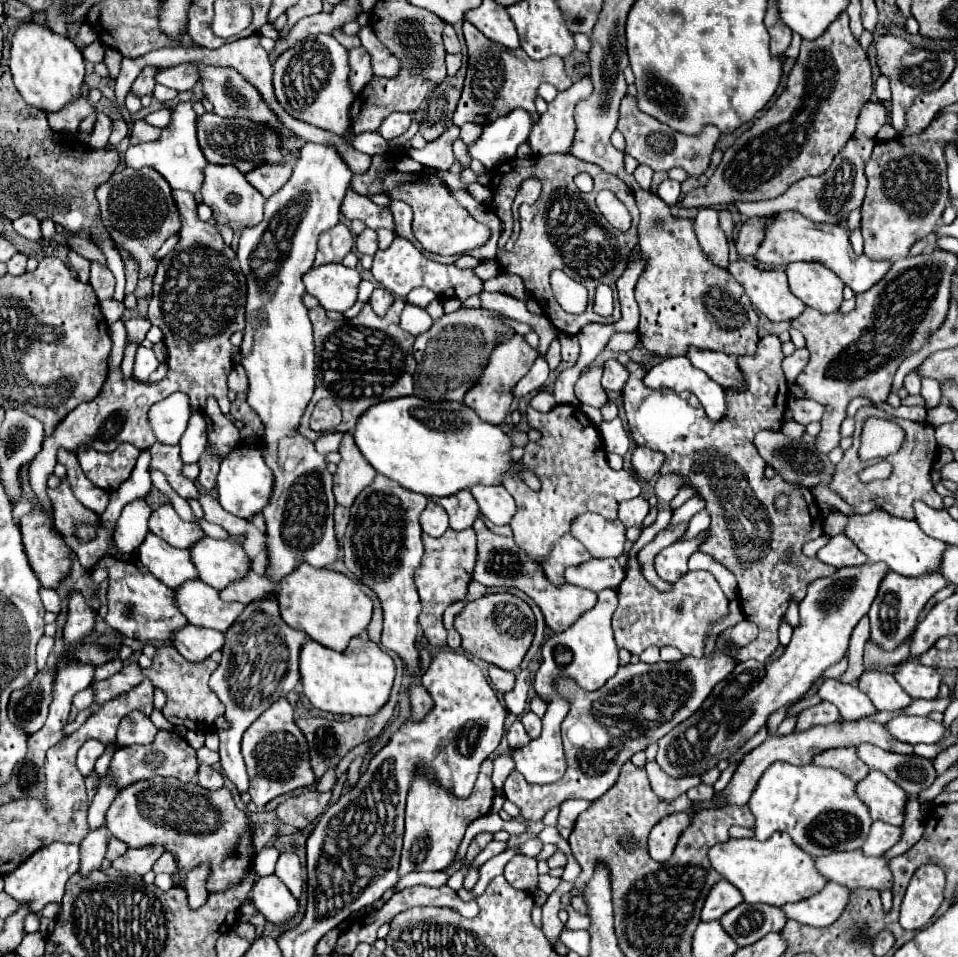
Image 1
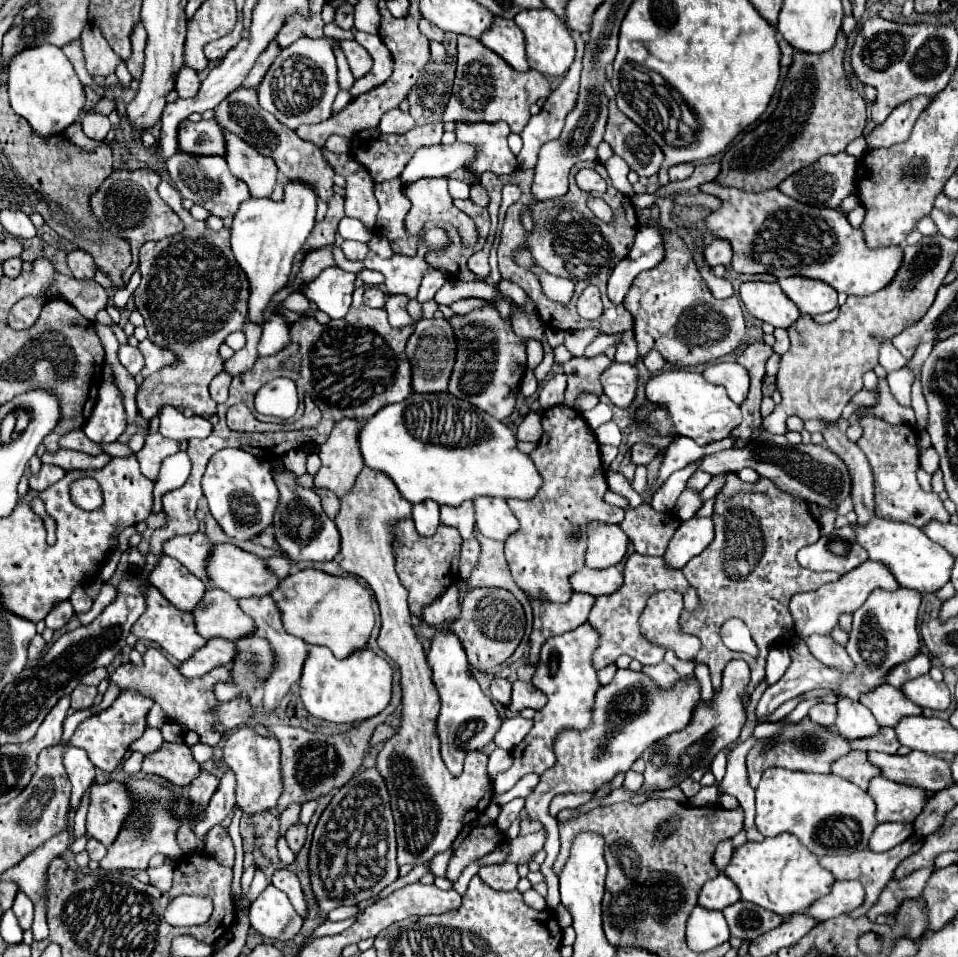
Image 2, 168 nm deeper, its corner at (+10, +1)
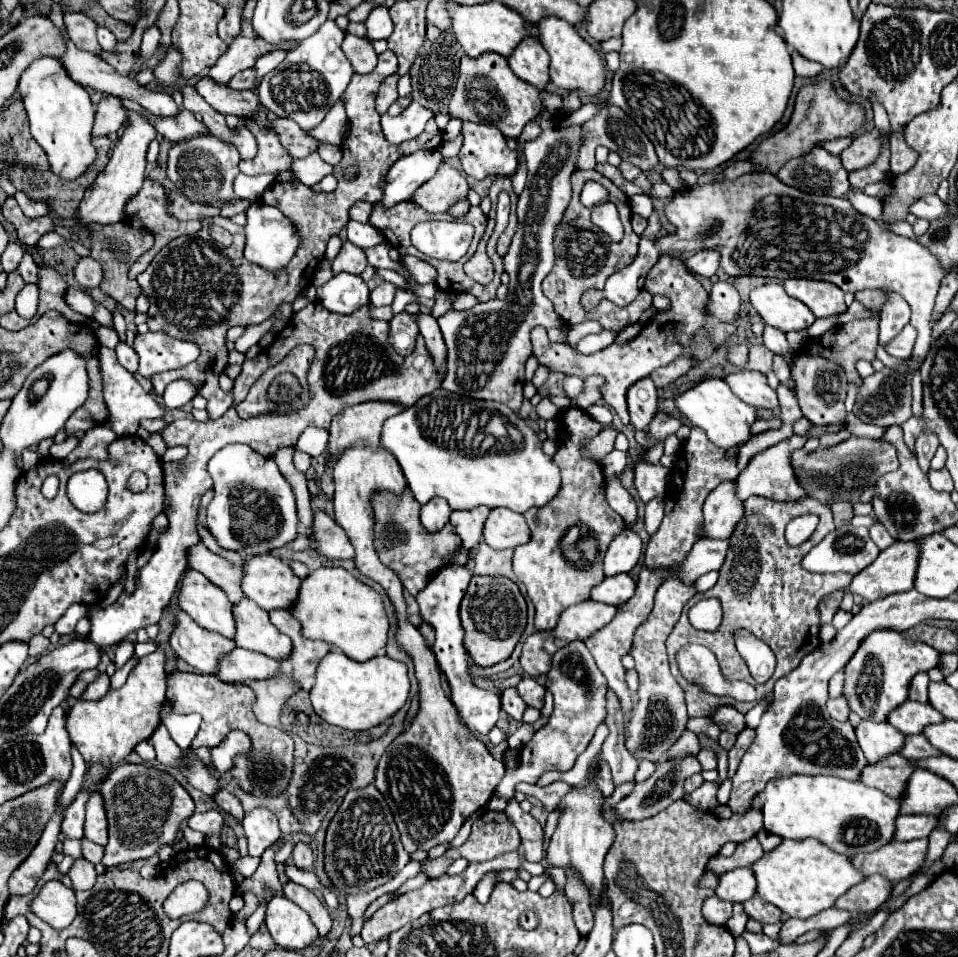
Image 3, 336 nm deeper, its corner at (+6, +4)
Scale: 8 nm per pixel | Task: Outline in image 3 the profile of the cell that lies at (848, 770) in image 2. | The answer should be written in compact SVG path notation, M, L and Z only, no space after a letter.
M890 755L888 759L880 759L880 763L868 763L864 773L860 773L860 783L880 789L890 797L900 797L904 785L914 767L902 755Z

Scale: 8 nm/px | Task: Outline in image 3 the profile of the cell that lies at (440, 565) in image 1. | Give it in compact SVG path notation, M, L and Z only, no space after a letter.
M408 489L400 497L388 495L388 493L376 495L374 501L376 501L374 503L374 513L376 513L374 547L378 551L378 557L386 563L386 567L396 571L404 589L410 595L418 595L430 583L434 573L438 573L440 569L452 563L454 553L462 547L460 537L450 523L442 531L436 531L436 533L426 531L418 519L420 503L412 499L412 493Z

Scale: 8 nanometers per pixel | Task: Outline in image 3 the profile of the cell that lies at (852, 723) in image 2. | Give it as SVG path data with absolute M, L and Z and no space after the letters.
M862 719L854 727L854 731L858 745L862 747L870 763L878 761L884 755L898 753L898 749L904 745L904 735L898 729L894 729L888 721L876 723L872 719Z

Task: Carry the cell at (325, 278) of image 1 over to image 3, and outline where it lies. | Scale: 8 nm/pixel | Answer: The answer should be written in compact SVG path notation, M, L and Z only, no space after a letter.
M338 273L328 283L318 287L318 301L334 313L350 315L368 303L368 285L352 273Z

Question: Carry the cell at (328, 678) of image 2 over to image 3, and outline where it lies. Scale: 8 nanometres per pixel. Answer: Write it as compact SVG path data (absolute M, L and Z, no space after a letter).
M330 651L318 663L316 683L310 689L310 699L314 711L324 721L348 731L364 731L392 717L406 703L408 691L410 679L404 663L386 655L358 663L346 657L342 651Z

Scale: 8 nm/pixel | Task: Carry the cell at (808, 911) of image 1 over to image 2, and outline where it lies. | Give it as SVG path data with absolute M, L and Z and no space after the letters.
M846 880L846 882L836 882L836 886L832 888L832 892L824 898L820 898L820 902L816 902L814 906L810 906L806 912L810 916L814 916L816 920L828 920L840 914L848 914L856 908L860 908L866 900L864 894L864 886L856 880Z

